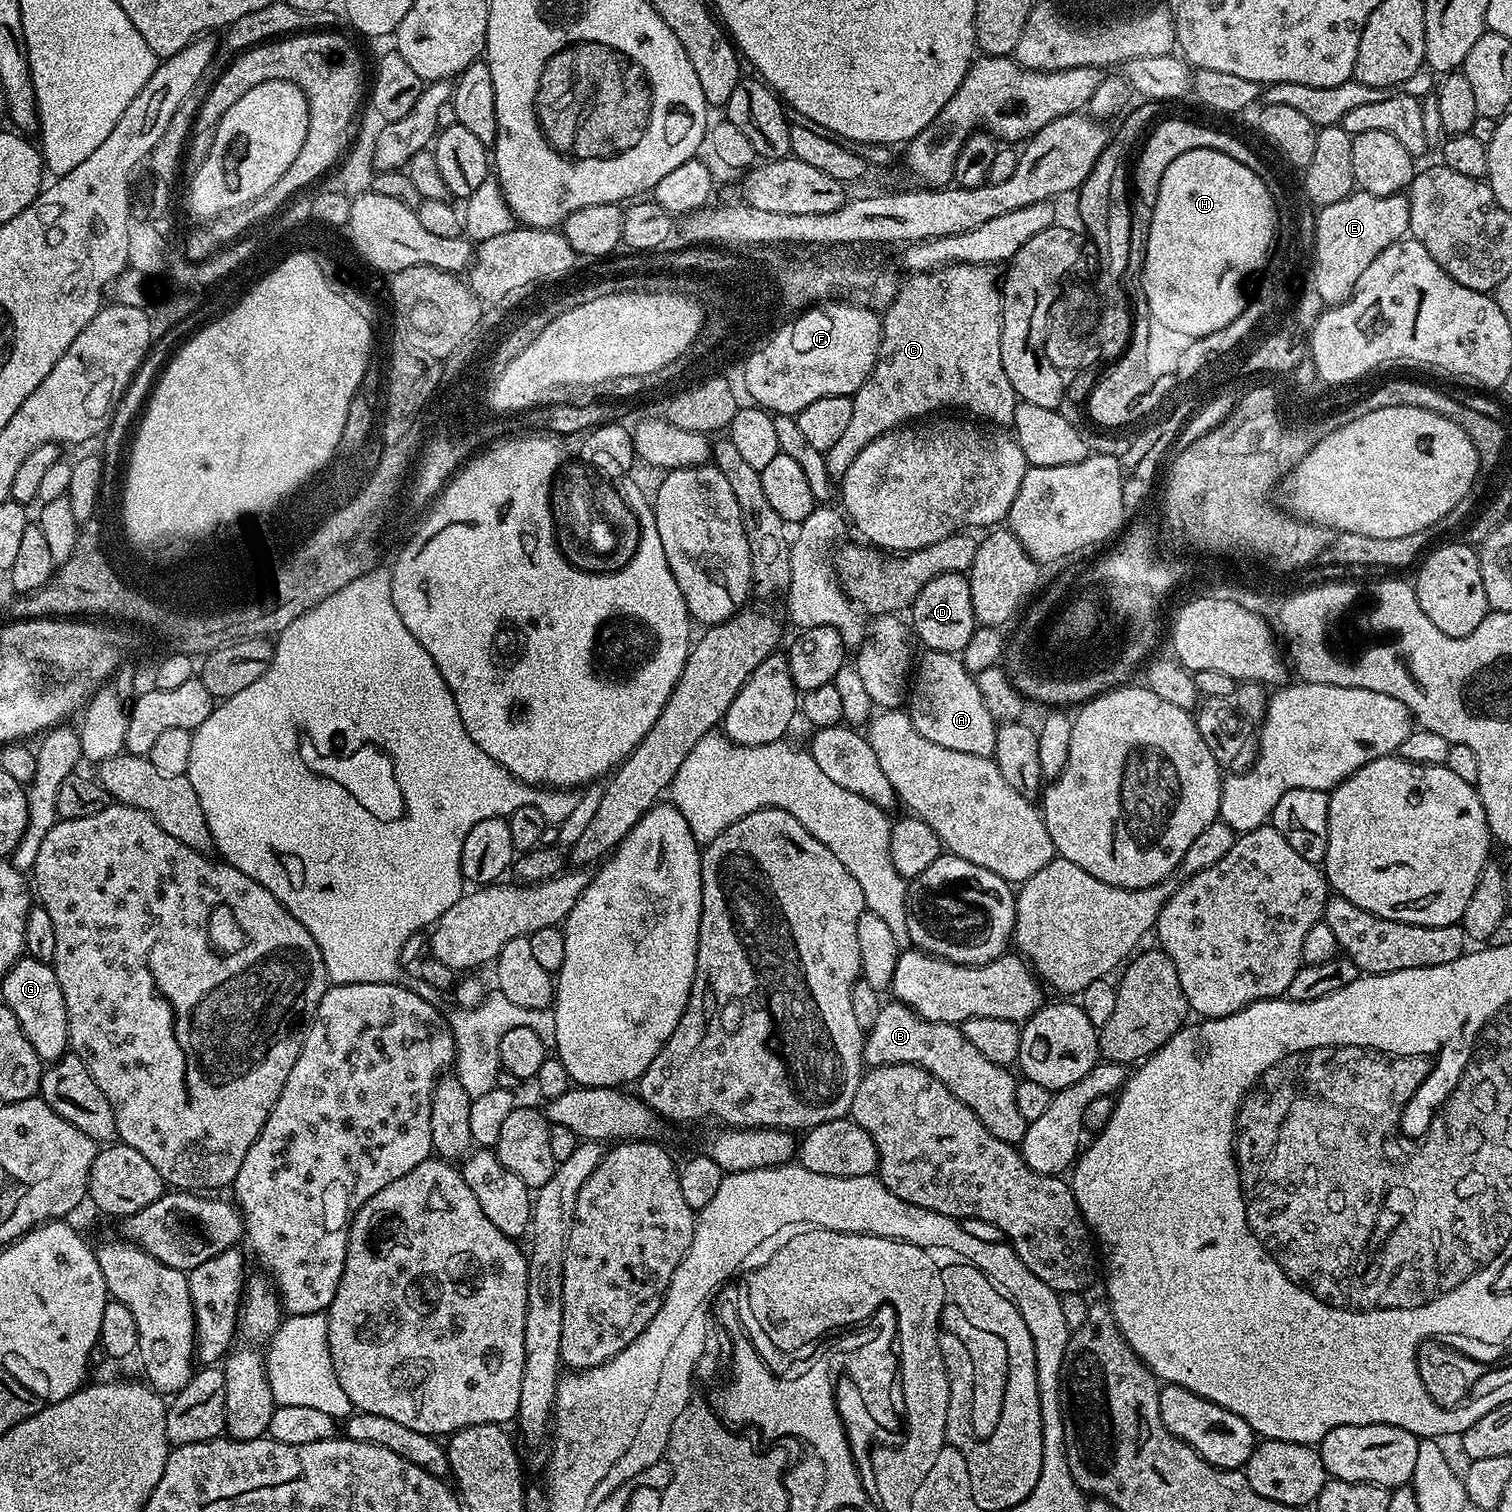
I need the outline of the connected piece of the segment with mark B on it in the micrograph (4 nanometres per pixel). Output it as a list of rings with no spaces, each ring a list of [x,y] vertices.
[[[881,1003],[874,1026],[867,1029],[864,1037],[865,1065],[868,1068],[877,1068],[883,1064],[913,1064],[934,1074],[934,1078],[938,1078],[938,1082],[942,1082],[942,1086],[946,1086],[946,1090],[950,1090],[950,1094],[954,1094],[954,1098],[966,1102],[966,1106],[970,1106],[970,1110],[974,1110],[974,1114],[978,1114],[982,1126],[986,1126],[986,1130],[990,1130],[990,1134],[994,1134],[994,1138],[1002,1138],[1002,1142],[1018,1146],[1026,1134],[1028,1121],[1024,1120],[1018,1111],[1017,1077],[1011,1076],[1008,1073],[1011,1071],[1005,1065],[990,1062],[990,1058],[984,1057],[975,1046],[971,1045],[966,1039],[963,1027],[946,1022],[930,1022],[926,1018],[922,1018],[913,1008],[906,1007],[905,1004],[891,1003]]]

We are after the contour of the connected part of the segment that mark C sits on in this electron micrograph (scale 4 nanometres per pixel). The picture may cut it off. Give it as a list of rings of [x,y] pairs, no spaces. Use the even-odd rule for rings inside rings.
[[[948,264],[935,272],[918,272],[910,278],[908,288],[899,299],[882,312],[878,358],[862,386],[851,396],[850,423],[830,450],[824,453],[826,470],[841,478],[858,454],[880,435],[923,421],[923,416],[943,408],[961,408],[969,417],[981,416],[992,426],[1011,425],[1018,397],[1006,370],[1002,370],[1002,276],[990,264]]]

